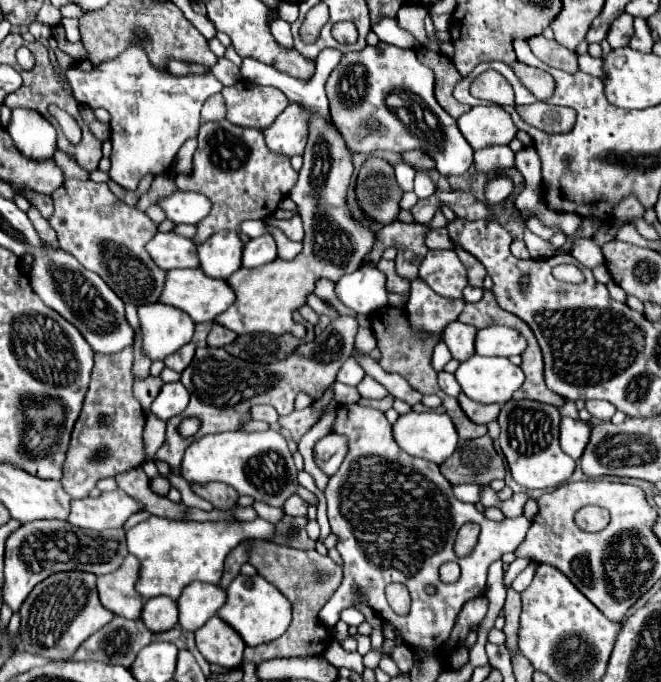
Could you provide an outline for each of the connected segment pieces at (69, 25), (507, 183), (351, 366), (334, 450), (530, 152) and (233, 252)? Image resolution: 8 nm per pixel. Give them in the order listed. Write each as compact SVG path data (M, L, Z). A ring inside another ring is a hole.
M62 18L61 24L64 27L66 38L70 42L78 42L80 40L79 23L72 18Z
M497 176L497 178L489 178L487 180L487 188L485 188L485 196L489 204L499 204L501 200L509 198L513 194L513 182L507 176Z
M349 358L349 360L341 366L341 370L339 370L339 374L337 374L339 382L345 382L345 384L349 384L349 386L357 386L357 384L363 380L363 376L365 376L363 368L361 368L353 358Z
M331 432L315 444L315 464L327 476L333 476L339 470L345 456L347 456L347 438L345 436Z
M523 148L521 152L517 152L515 156L517 162L517 170L523 174L525 178L525 188L531 188L535 194L539 194L539 186L541 186L541 160L535 148Z
M231 230L217 232L199 246L201 270L213 278L227 280L241 268L241 256L243 242L239 240L239 234Z

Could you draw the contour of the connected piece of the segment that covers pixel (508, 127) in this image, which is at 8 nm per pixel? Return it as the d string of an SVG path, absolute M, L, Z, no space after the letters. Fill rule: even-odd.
M497 104L475 106L463 114L457 124L473 150L481 150L493 144L509 144L517 134L511 116Z

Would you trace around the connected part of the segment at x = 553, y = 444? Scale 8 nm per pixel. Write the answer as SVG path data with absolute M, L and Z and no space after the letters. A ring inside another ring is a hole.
M509 400L499 412L499 444L507 458L513 478L521 486L531 488L557 488L571 478L575 470L575 460L571 460L559 448L559 410L555 406L537 400Z

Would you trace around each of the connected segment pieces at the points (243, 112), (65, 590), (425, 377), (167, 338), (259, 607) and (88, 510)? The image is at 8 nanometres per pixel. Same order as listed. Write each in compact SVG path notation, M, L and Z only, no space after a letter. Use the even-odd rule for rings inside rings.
M239 82L223 88L227 100L227 120L239 126L265 130L289 105L287 97L272 86Z
M57 572L37 584L21 606L21 646L49 660L69 660L83 640L113 620L113 612L103 608L97 594L97 576L91 572Z
M383 308L383 310L375 312L375 314L371 314L369 318L371 318L371 326L373 326L373 332L375 332L375 338L377 338L377 348L381 350L379 366L385 372L401 374L421 394L437 394L443 400L443 406L445 406L447 414L451 416L451 420L453 420L453 424L457 428L459 438L471 440L471 438L485 436L487 434L487 426L483 426L483 424L475 424L475 422L471 422L471 424L459 424L459 412L455 412L455 404L459 404L459 402L455 398L447 396L437 386L437 372L431 368L431 352L433 352L433 346L435 346L435 342L439 338L427 338L427 340L417 338L417 334L411 330L411 326L407 322L405 310L401 310L401 308Z
M169 304L139 306L139 322L143 330L143 350L151 360L163 360L191 342L195 324L191 316L171 308Z
M237 576L227 588L227 602L217 612L229 626L233 626L247 646L259 646L271 640L277 640L285 634L292 620L292 605L273 584L269 584L263 576Z
M123 490L103 492L99 498L83 498L71 502L69 522L79 528L107 530L121 528L125 520L143 510L143 504L125 494Z

